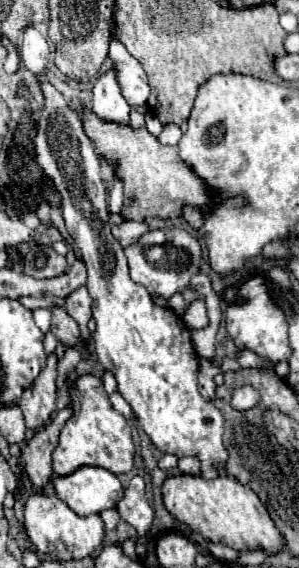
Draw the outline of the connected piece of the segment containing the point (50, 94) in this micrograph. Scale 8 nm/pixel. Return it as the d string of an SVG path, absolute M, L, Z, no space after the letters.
M28 28L20 46L20 58L38 78L44 96L34 138L36 160L62 194L68 232L88 266L86 286L92 296L92 318L96 320L92 342L98 360L118 380L118 392L132 406L140 426L154 446L160 452L178 458L198 458L202 478L212 480L220 476L220 468L228 460L228 450L222 442L224 416L198 390L198 354L192 346L188 326L174 314L174 310L156 306L148 290L142 288L142 284L136 284L128 274L122 246L110 234L106 188L100 178L100 158L84 132L80 114L72 110L64 96L48 82L48 56L50 48L46 38L36 28Z

